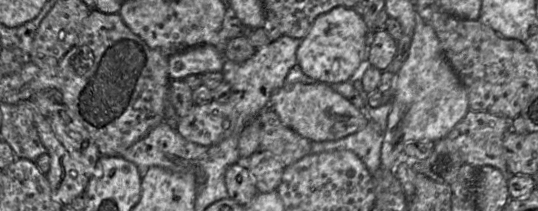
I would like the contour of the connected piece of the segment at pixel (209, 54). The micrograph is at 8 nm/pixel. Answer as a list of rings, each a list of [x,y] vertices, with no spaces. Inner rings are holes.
[[[203,44],[169,56],[168,75],[171,80],[184,80],[191,74],[221,71],[224,61],[224,53],[213,45]]]

